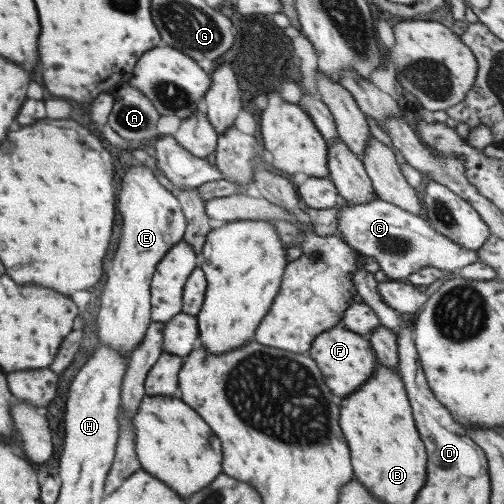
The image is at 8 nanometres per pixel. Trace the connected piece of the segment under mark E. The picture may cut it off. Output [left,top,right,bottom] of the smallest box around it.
[97,166,187,359]

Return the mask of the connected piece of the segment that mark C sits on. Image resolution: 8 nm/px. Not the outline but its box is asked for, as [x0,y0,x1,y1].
[335,198,480,281]

